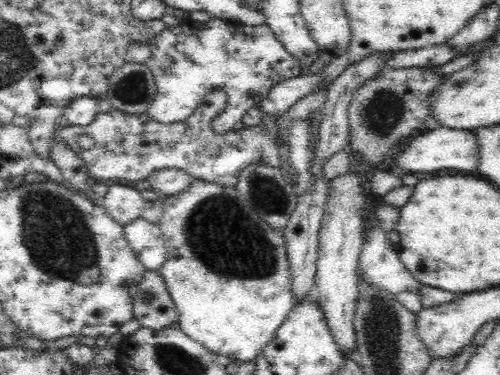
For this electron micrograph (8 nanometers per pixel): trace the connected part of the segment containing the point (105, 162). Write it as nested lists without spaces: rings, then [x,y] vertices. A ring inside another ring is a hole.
[[[210,91],[190,118],[165,125],[153,121],[146,112],[124,113],[110,107],[107,112],[98,112],[88,126],[58,127],[53,142],[62,142],[78,155],[82,166],[86,166],[88,177],[102,179],[127,179],[145,181],[145,179],[163,169],[180,169],[196,180],[216,183],[219,186],[237,189],[241,171],[252,164],[262,164],[279,169],[284,163],[278,153],[280,143],[288,142],[290,125],[298,121],[309,120],[309,115],[320,108],[327,93],[311,93],[294,103],[286,114],[272,120],[272,129],[262,123],[245,127],[240,131],[226,135],[214,133],[211,125],[216,122],[218,113],[227,105],[227,96],[222,91]],[[270,132],[274,135],[270,136]],[[88,135],[94,138],[93,148],[86,150],[76,145],[76,136]]]

